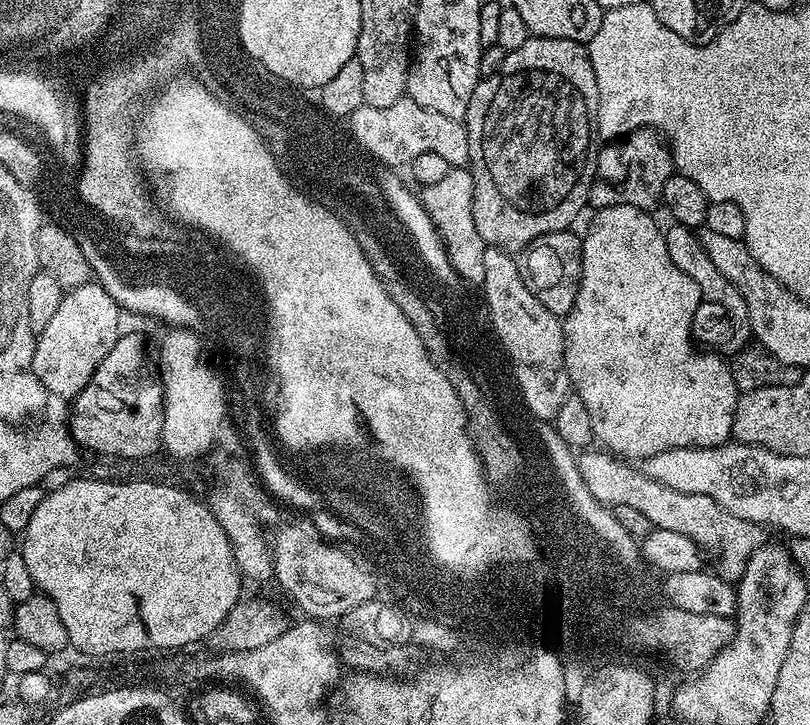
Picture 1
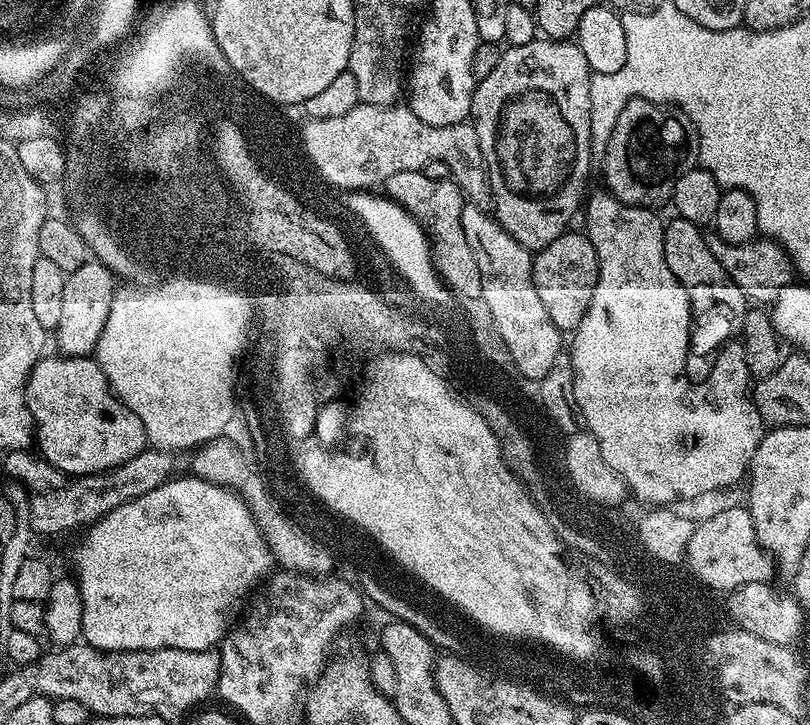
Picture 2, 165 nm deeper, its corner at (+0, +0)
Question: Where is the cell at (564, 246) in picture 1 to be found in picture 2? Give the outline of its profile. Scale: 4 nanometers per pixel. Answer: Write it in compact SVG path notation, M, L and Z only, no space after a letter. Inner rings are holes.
M566 231L554 238L550 246L539 249L533 255L534 290L538 290L538 298L542 298L546 314L550 314L550 322L554 322L554 326L560 329L561 333L575 333L576 327L582 322L592 301L599 269L600 263L592 239L583 231Z

